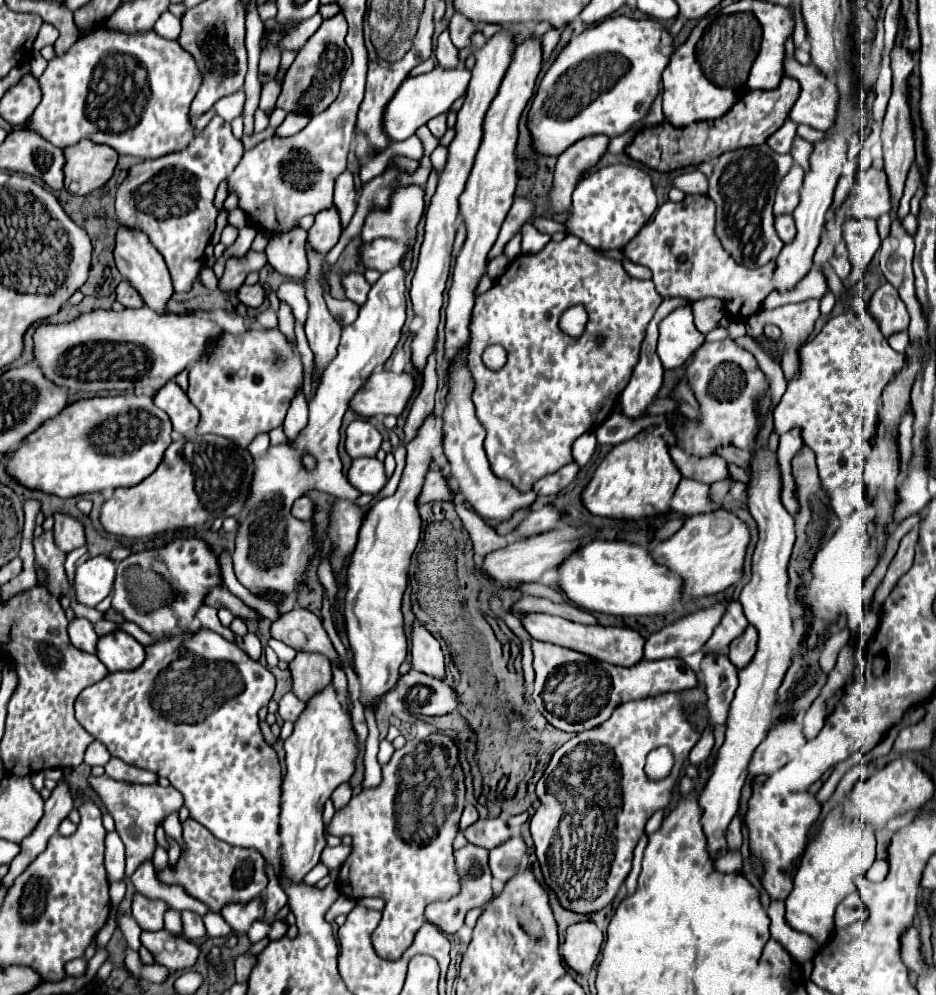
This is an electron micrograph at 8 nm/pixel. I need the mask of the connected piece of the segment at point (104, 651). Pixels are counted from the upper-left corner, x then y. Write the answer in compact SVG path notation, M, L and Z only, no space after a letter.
M113 631L99 637L97 657L111 673L137 669L145 661L145 647L129 633Z

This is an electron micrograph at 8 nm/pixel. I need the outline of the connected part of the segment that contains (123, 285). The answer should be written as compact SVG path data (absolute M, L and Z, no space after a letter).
M121 281L115 293L117 293L117 301L119 301L123 307L143 307L141 295L129 285L129 281Z

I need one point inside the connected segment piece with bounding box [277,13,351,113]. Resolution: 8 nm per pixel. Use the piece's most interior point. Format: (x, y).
(325, 55)

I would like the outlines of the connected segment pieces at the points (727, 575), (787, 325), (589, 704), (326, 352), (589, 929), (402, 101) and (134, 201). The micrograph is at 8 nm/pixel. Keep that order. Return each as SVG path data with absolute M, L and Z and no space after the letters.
M717 509L711 513L687 517L683 527L673 537L657 543L655 547L649 549L649 553L657 565L667 567L681 577L683 581L681 591L685 597L703 597L721 593L727 587L739 583L747 543L749 543L747 525L737 515L725 509Z
M809 299L809 301L797 303L797 305L783 305L777 309L761 311L759 315L753 315L745 323L747 335L751 335L751 337L757 337L757 327L777 325L781 329L781 339L785 343L781 369L785 373L787 383L789 383L789 379L793 379L793 375L797 375L797 367L801 365L799 349L807 343L819 315L821 315L819 301Z
M533 641L535 653L535 691L533 701L541 707L545 719L567 733L593 729L607 721L615 707L627 701L655 697L671 691L685 691L697 687L695 671L683 659L643 661L633 667L617 667L595 661L573 649L557 647L551 643Z
M307 247L307 261L309 261L309 271L305 277L305 297L309 301L309 313L305 321L305 333L309 339L311 351L315 353L317 373L321 375L337 353L341 325L329 313L325 299L323 299L323 285L321 285L323 259L321 255L317 251L311 251L311 247Z
M579 921L567 929L563 943L563 957L571 969L581 975L591 971L603 943L603 933L593 921Z
M437 65L433 71L429 71L425 75L407 77L401 83L401 87L397 89L397 93L393 95L393 99L385 105L383 127L385 127L385 133L389 135L389 139L405 141L429 119L433 119L439 113L447 113L451 109L453 101L465 93L469 79L471 79L471 73L463 65L459 65L457 69L443 69Z
M213 117L185 151L133 165L117 191L117 221L149 237L163 255L177 293L189 293L205 265L205 247L211 241L219 213L213 199L219 183L233 173L241 157L243 143L235 139L231 125L221 117Z

